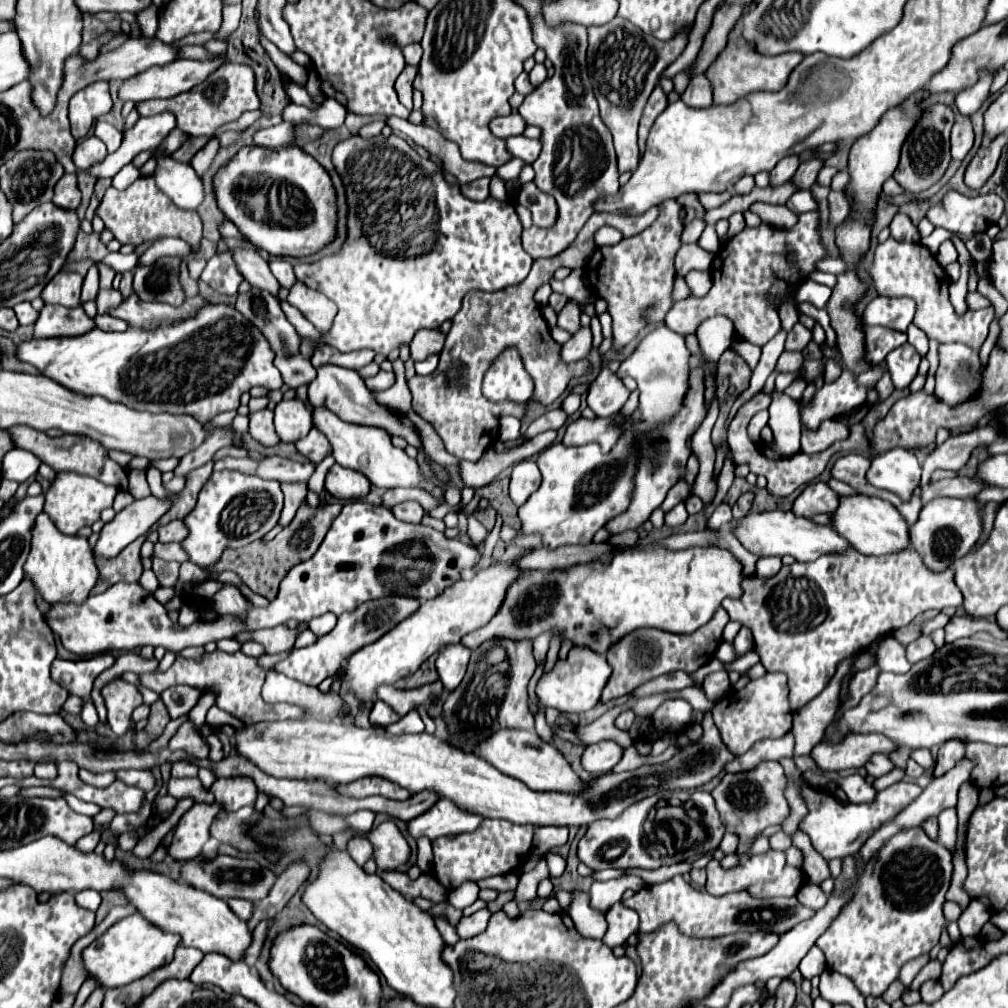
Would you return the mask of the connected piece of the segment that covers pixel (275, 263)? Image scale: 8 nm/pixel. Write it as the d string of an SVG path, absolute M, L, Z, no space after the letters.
M273 259L269 263L269 267L271 267L271 273L275 275L275 279L279 281L279 285L283 285L287 289L293 285L295 275L293 275L293 267L291 267L289 261L285 261L285 259Z

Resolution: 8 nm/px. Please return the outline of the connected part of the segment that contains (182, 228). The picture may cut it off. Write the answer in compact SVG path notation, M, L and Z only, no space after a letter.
M139 177L125 191L113 191L113 187L109 187L95 213L103 219L105 227L111 229L115 239L119 239L121 243L141 245L157 237L181 237L193 247L197 247L201 239L201 217L197 213L177 209L173 201L169 201L167 195L155 185L155 177Z

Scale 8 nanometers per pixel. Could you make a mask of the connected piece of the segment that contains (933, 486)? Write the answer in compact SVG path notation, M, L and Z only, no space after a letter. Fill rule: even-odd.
M955 477L955 479L943 479L937 483L929 483L921 491L921 501L929 503L937 497L973 497L977 495L985 485L977 485L971 477Z

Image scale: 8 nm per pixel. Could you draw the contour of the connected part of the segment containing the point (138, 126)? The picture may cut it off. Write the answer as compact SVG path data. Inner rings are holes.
M161 113L157 117L139 117L139 121L129 131L125 131L121 147L109 153L103 161L85 169L83 173L95 179L115 177L117 171L127 163L131 163L137 153L145 149L155 149L173 127L175 127L173 113Z

